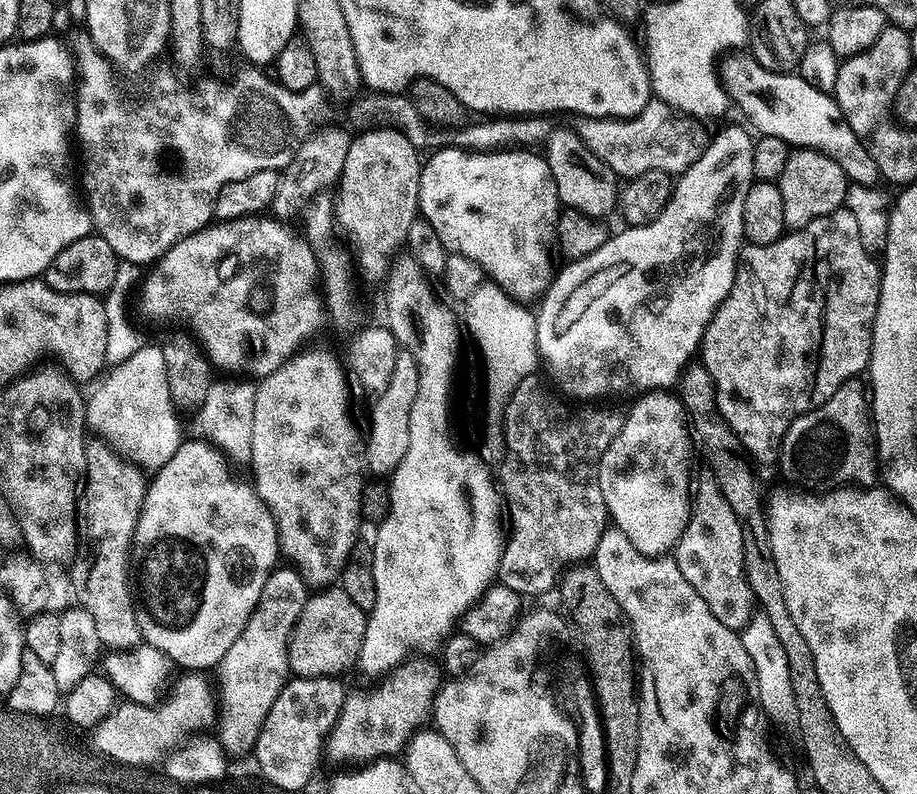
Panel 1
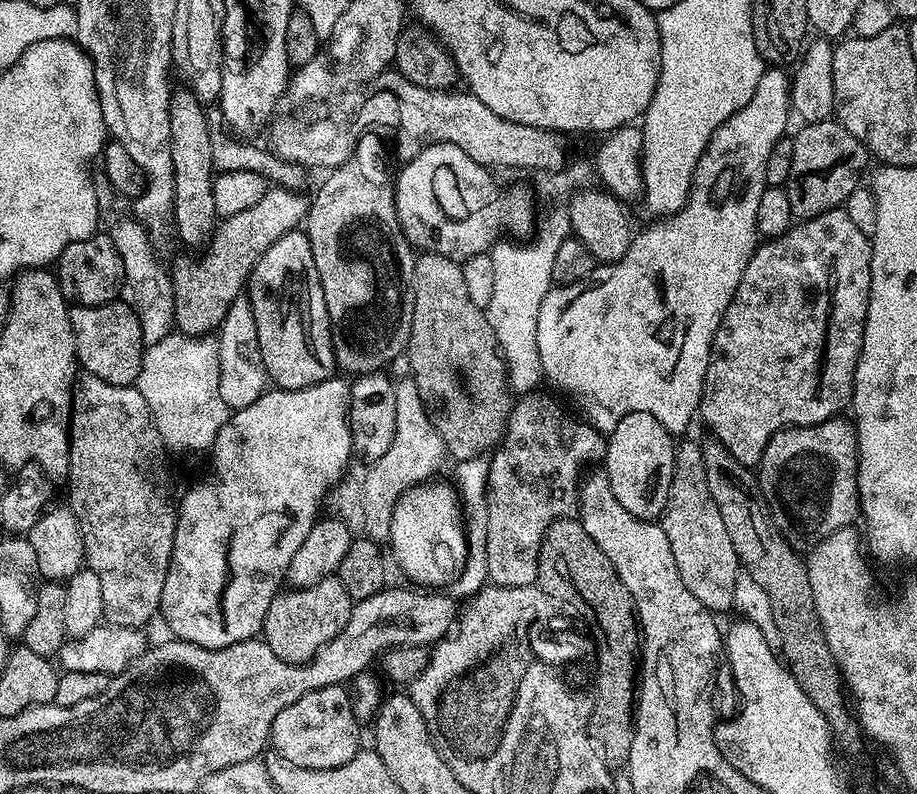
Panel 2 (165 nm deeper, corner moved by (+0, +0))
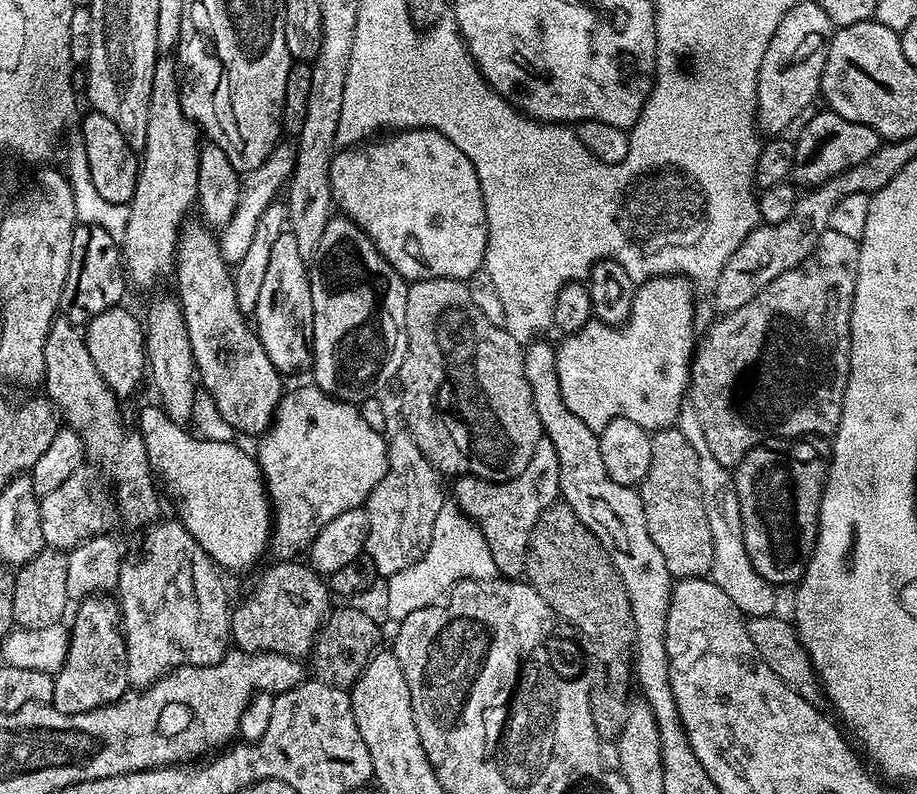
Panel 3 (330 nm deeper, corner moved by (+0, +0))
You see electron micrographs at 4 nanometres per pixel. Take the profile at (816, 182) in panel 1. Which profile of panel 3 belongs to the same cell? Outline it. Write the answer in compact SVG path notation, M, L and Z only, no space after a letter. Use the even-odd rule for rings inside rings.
M831 110L823 111L817 116L809 115L803 121L805 124L800 137L795 137L794 140L796 145L794 180L800 186L803 184L808 184L804 186L817 186L834 178L835 175L842 174L846 169L865 162L866 158L879 150L882 143L879 134L870 130L870 126L850 122Z

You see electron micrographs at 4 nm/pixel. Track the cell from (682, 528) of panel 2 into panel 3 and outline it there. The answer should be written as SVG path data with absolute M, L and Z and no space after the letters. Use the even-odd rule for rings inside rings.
M679 427L653 431L651 438L650 468L646 470L646 478L638 485L642 510L646 510L646 530L650 530L650 538L654 538L654 546L662 550L662 558L666 558L666 566L672 577L707 577L711 573L714 562L714 544L710 538L710 525L706 522L706 506L702 506L698 454L694 454L694 446L686 442L686 434L682 434Z

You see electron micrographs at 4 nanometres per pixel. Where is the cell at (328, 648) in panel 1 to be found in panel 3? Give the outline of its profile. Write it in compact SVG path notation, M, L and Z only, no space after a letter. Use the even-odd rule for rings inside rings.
M276 562L273 568L268 568L260 576L256 589L241 602L231 609L232 631L230 640L241 652L273 652L283 656L295 656L304 658L311 653L316 636L323 627L330 613L330 589L325 577L315 572L307 563L300 562Z

